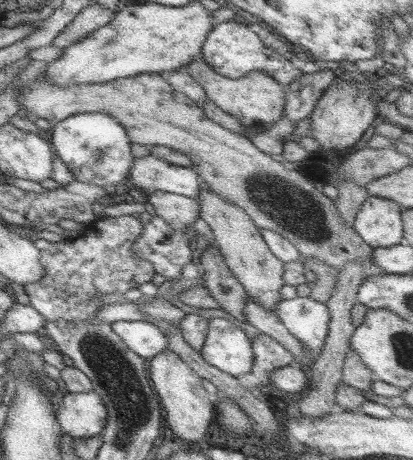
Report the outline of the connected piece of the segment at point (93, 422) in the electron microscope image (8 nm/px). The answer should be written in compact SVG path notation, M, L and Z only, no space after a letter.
M94 391L64 393L57 408L61 432L72 438L100 435L106 422L106 407Z

